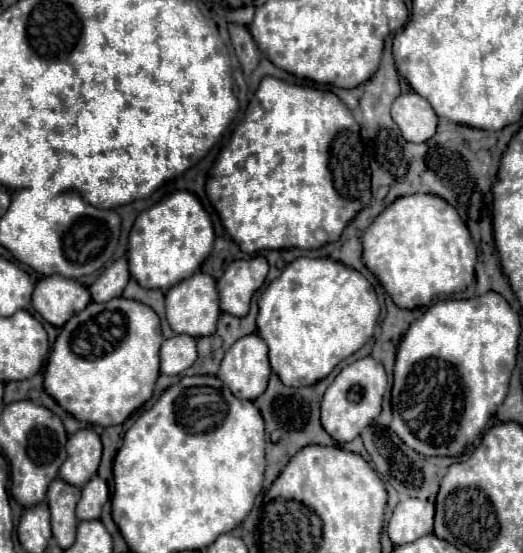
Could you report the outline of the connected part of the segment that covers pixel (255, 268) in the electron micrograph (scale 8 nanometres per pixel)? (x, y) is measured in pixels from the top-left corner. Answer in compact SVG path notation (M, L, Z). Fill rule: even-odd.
M256 255L246 261L234 261L218 279L220 309L234 317L248 313L252 295L262 287L268 273L268 261Z

